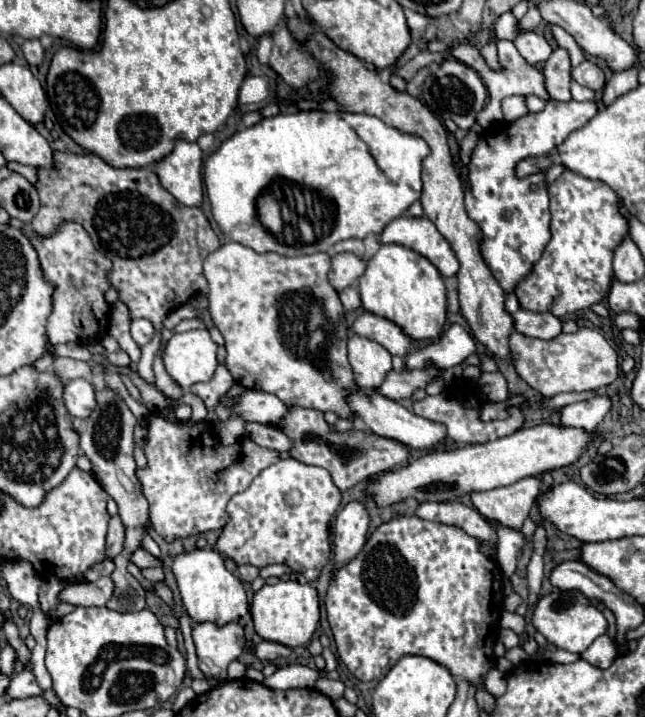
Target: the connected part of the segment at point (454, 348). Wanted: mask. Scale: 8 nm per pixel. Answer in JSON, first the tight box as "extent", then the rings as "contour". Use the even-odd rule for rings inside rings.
{"extent":[407,323,475,369],"contour":[[[453,323],[435,343],[429,343],[425,349],[411,353],[407,357],[407,369],[421,369],[427,361],[439,369],[449,369],[471,353],[475,353],[475,339],[463,325]]]}

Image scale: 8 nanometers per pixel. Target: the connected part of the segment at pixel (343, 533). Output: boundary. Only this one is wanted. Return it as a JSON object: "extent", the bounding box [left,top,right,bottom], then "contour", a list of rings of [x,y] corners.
{"extent":[333,501,369,577],"contour":[[[353,501],[347,503],[335,517],[333,525],[333,577],[335,573],[345,567],[351,559],[359,555],[367,541],[367,527],[369,527],[369,513],[367,509]]]}

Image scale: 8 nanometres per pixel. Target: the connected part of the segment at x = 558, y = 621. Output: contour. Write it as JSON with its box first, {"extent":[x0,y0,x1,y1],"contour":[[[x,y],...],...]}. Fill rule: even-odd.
{"extent":[533,591,607,653],"contour":[[[559,591],[559,593],[549,593],[543,595],[533,611],[533,625],[535,629],[555,647],[573,651],[573,653],[583,653],[595,637],[603,635],[607,631],[607,621],[599,609],[591,605],[589,599],[585,599],[579,591]]]}

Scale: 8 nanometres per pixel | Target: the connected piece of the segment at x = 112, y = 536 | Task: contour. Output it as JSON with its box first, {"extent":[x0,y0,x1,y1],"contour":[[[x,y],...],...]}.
{"extent":[107,515,125,559],"contour":[[[119,515],[111,517],[109,521],[109,533],[107,533],[107,559],[117,557],[123,549],[123,539],[125,539],[125,529],[123,523],[119,521]]]}

